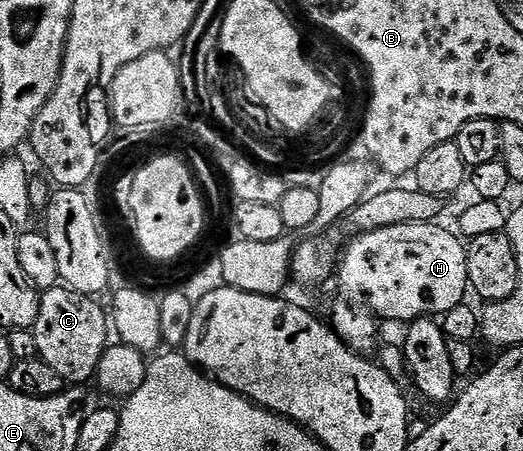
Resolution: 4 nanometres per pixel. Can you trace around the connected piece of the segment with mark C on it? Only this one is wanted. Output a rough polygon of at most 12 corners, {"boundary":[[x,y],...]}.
{"boundary":[[42,291],[31,328],[66,384],[96,376],[111,319],[94,296]]}

